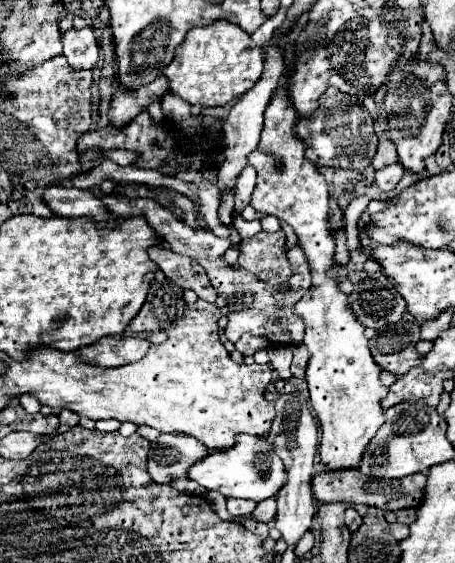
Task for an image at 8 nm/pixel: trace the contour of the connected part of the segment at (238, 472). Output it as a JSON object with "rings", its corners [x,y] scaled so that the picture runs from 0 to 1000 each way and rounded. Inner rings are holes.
{"rings":[[[521,769],[512,794],[486,801],[459,801],[446,815],[429,819],[411,833],[411,847],[433,854],[451,869],[477,869],[495,883],[578,890],[600,883],[622,865],[626,833],[622,833],[622,819],[609,812],[600,790],[582,776]]]}

